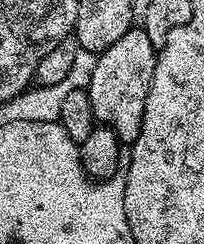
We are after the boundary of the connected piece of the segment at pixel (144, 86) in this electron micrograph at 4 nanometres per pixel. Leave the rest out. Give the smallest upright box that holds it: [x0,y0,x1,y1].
[85,25,157,144]

